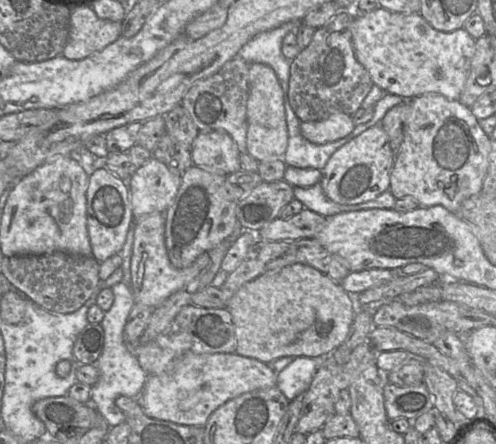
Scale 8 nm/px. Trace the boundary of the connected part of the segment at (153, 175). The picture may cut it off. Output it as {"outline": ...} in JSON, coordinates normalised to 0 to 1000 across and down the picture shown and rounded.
{"outline":[[[310,354],[280,376],[256,408],[270,495],[304,480],[333,480],[347,462],[365,414],[367,392],[347,387]]]}

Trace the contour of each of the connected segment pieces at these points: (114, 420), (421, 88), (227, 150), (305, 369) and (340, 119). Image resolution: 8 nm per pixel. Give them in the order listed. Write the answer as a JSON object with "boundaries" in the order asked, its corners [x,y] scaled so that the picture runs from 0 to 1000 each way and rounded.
{"boundaries":[[[[246,635],[232,640],[224,651],[230,662],[230,682],[224,696],[212,703],[202,727],[212,755],[210,782],[190,820],[200,836],[200,854],[183,872],[181,910],[226,964],[254,948],[252,932],[234,914],[234,899],[242,892],[276,896],[290,874],[298,840],[282,824],[268,782],[258,779],[248,759],[256,716],[272,685],[266,651]]],[[[760,16],[716,38],[706,70],[720,137],[738,155],[752,189],[776,209],[815,225],[855,212],[887,212],[925,227],[960,92],[933,63],[889,72],[873,65],[845,29],[810,32]]],[[[454,295],[401,297],[383,333],[387,367],[460,394],[484,383],[484,342]]],[[[661,802],[595,804],[558,840],[558,869],[585,905],[623,874],[641,829]]],[[[683,255],[647,273],[607,275],[605,297],[619,318],[651,327],[694,311],[712,295],[714,286],[706,259]]]]}

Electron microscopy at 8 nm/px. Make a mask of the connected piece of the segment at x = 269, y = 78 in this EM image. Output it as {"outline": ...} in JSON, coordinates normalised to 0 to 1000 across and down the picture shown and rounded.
{"outline":[[[502,144],[500,164],[502,218],[496,239],[498,345],[520,365],[567,358],[581,327],[581,297],[569,198],[552,158],[536,144]]]}

